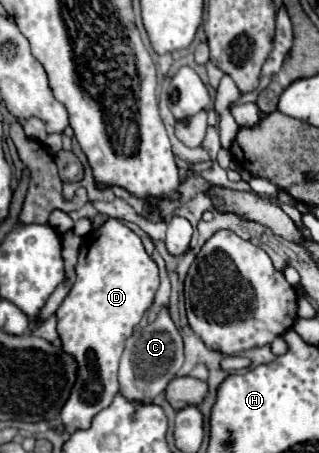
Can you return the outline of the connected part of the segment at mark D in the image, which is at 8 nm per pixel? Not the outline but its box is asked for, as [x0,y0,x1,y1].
[56,219,160,433]

